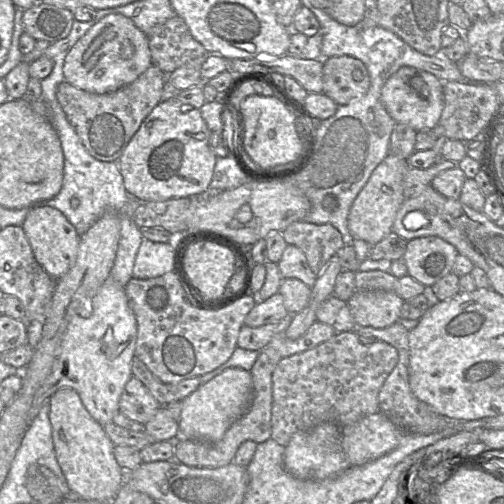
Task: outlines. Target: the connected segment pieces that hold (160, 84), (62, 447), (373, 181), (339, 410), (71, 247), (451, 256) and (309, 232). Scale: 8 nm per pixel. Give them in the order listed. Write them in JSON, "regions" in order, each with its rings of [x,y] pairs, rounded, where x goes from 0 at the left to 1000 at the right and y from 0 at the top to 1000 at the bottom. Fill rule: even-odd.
{"regions":[[[[302,127],[262,165],[208,187],[171,183],[127,161],[117,167],[111,192],[175,304],[198,319],[234,321],[286,236],[321,200],[329,149]]],[[[117,772],[99,788],[97,800],[109,901],[141,978],[169,992],[220,996],[250,946],[250,937],[228,911],[228,883],[173,815],[147,772]]],[[[770,304],[742,335],[722,373],[702,397],[688,435],[700,474],[714,474],[742,488],[778,460],[786,427],[802,403],[802,347],[812,333],[808,315]]],[[[704,657],[667,661],[651,677],[615,694],[560,710],[540,742],[540,857],[536,869],[567,887],[577,867],[593,855],[617,853],[645,837],[692,841],[750,817],[750,782],[788,718],[790,698],[780,687],[762,679],[722,685]]],[[[67,407],[42,446],[73,520],[107,556],[121,552],[147,524],[157,490],[159,468],[149,450],[117,417],[99,409]]],[[[845,468],[810,478],[800,506],[810,546],[839,563],[857,567],[897,542],[907,494],[867,468]]],[[[597,437],[581,440],[558,462],[571,486],[585,486],[599,496],[629,548],[655,512],[685,488],[675,460],[657,444]]]]}

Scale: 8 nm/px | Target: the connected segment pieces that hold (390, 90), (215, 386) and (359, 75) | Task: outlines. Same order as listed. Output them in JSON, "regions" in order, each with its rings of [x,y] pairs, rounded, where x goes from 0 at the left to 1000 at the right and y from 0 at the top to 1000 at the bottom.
{"regions":[[[[800,131],[760,169],[756,200],[786,244],[810,248],[827,262],[857,258],[871,246],[881,214],[879,163],[851,143]]],[[[454,730],[407,762],[399,762],[361,796],[355,863],[361,871],[435,875],[452,849],[494,812],[500,794],[500,746],[480,730]]],[[[690,109],[643,117],[639,157],[639,185],[671,210],[718,192],[734,173],[734,151],[724,129]]]]}

